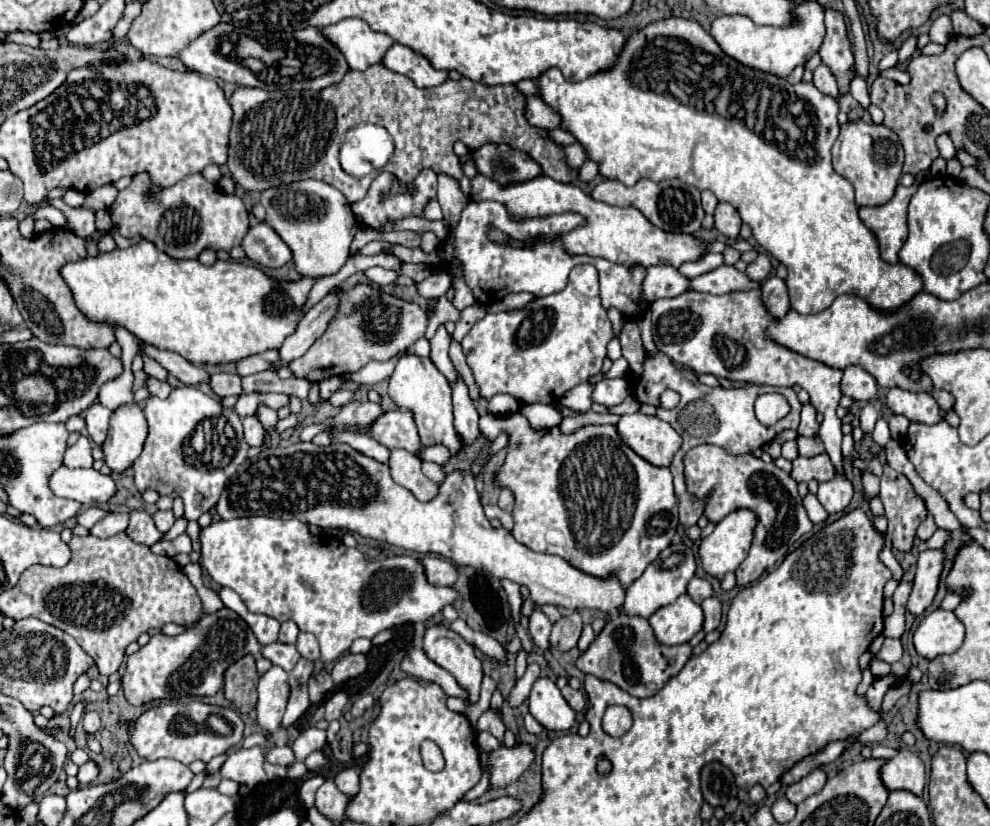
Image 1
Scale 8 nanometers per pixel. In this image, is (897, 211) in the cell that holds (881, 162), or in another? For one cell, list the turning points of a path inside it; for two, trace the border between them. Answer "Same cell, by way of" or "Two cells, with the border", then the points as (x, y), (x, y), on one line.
Two cells, with the border (858, 208), (876, 207), (888, 203), (892, 199), (892, 196), (895, 194), (896, 188), (900, 185)

